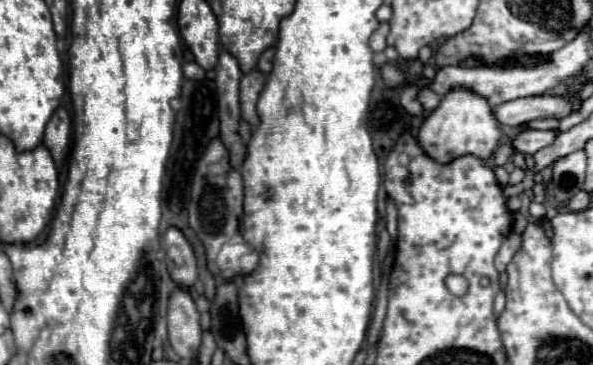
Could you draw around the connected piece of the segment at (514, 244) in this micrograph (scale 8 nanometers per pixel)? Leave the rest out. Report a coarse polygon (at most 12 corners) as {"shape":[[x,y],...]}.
{"shape":[[511,233],[503,241],[495,267],[505,269],[519,251],[521,235]]}

